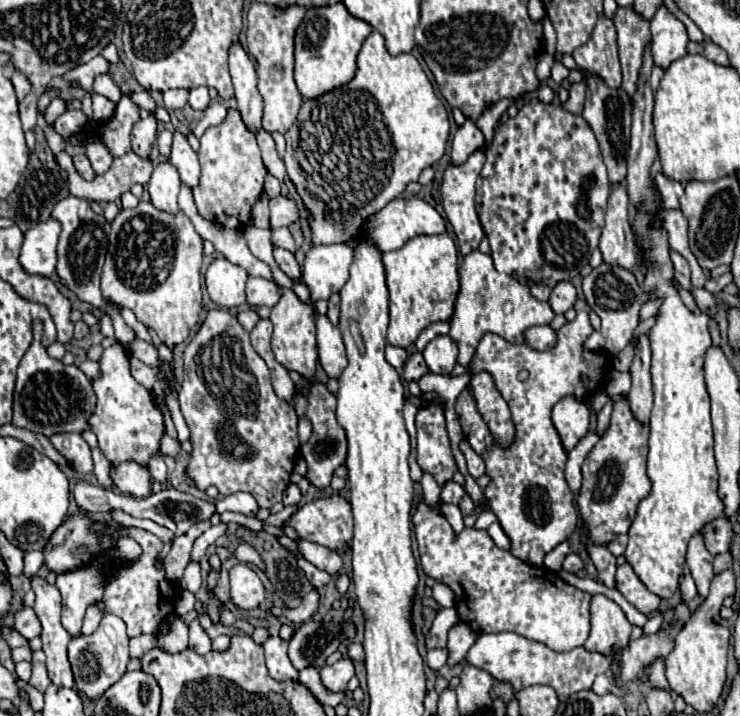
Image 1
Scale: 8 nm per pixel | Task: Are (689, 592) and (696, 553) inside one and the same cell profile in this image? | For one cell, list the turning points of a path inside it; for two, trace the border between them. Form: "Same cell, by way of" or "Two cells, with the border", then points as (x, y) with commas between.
Two cells, with the border (686, 569), (690, 571), (691, 576), (695, 581), (698, 594)

